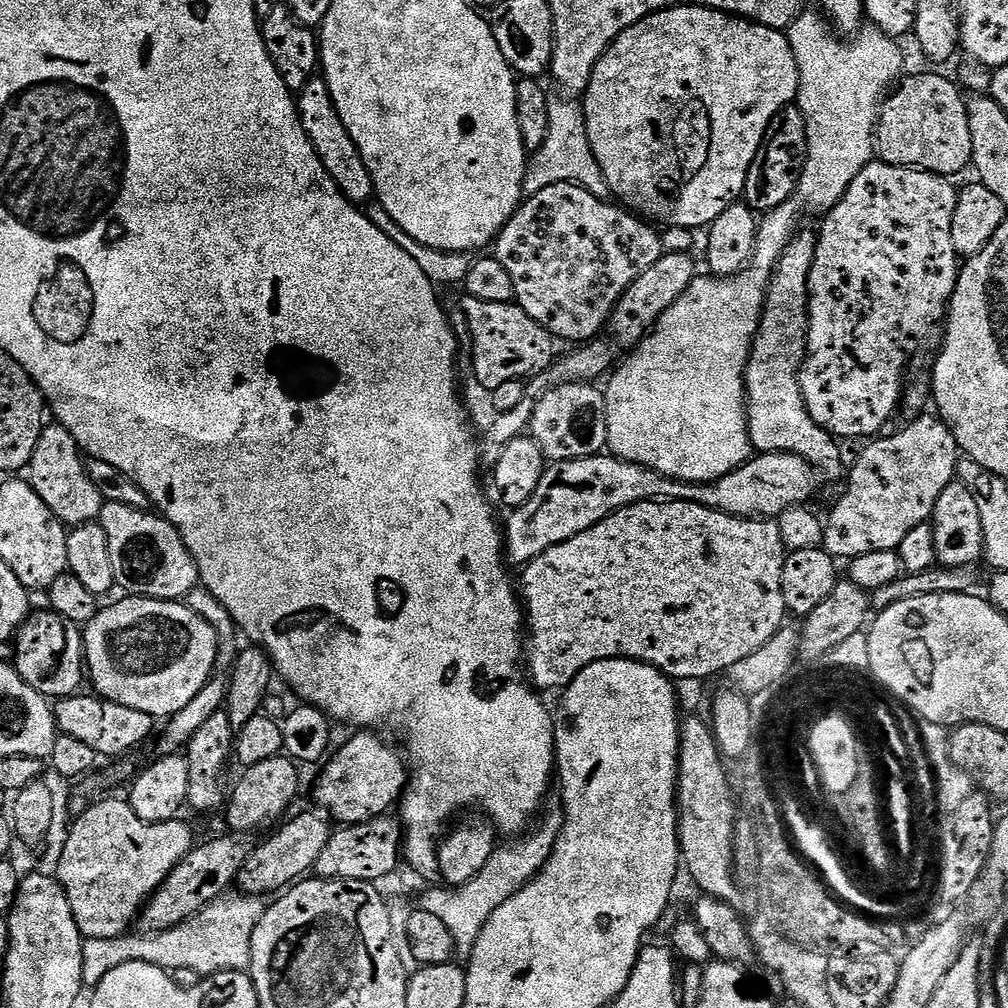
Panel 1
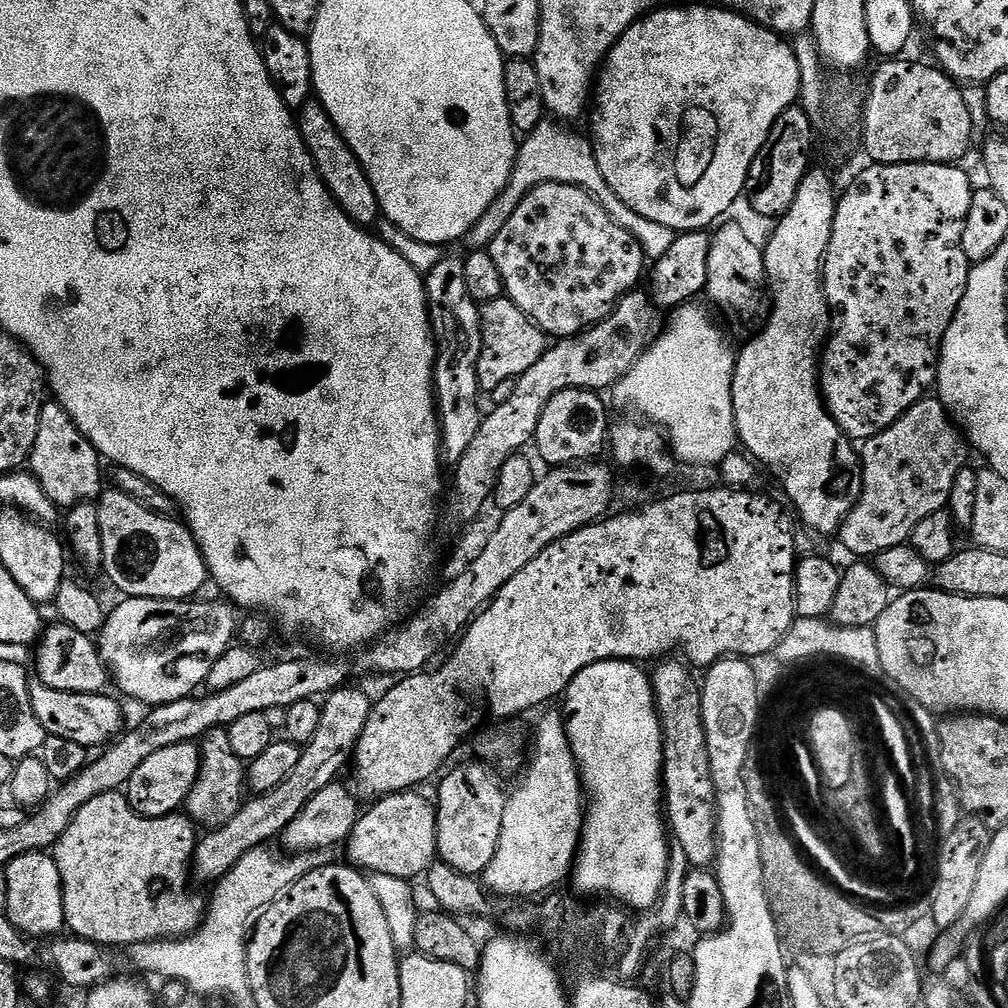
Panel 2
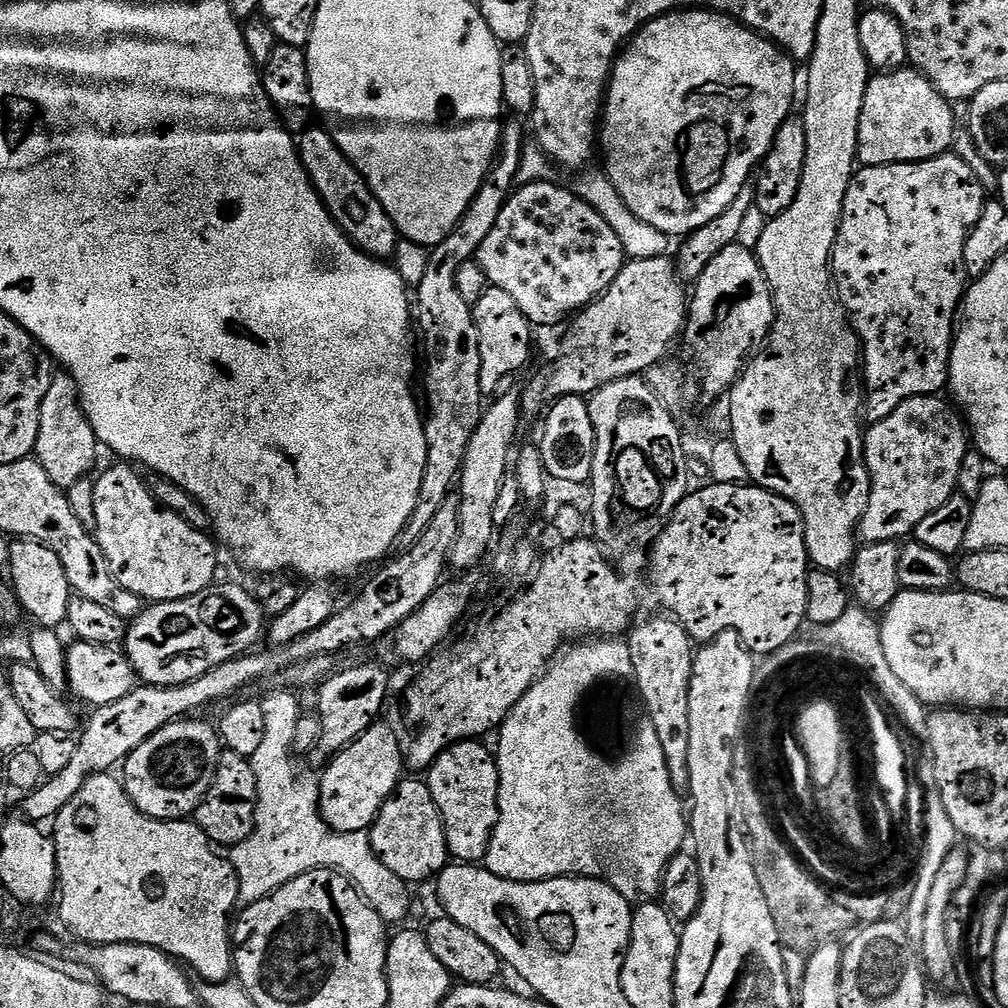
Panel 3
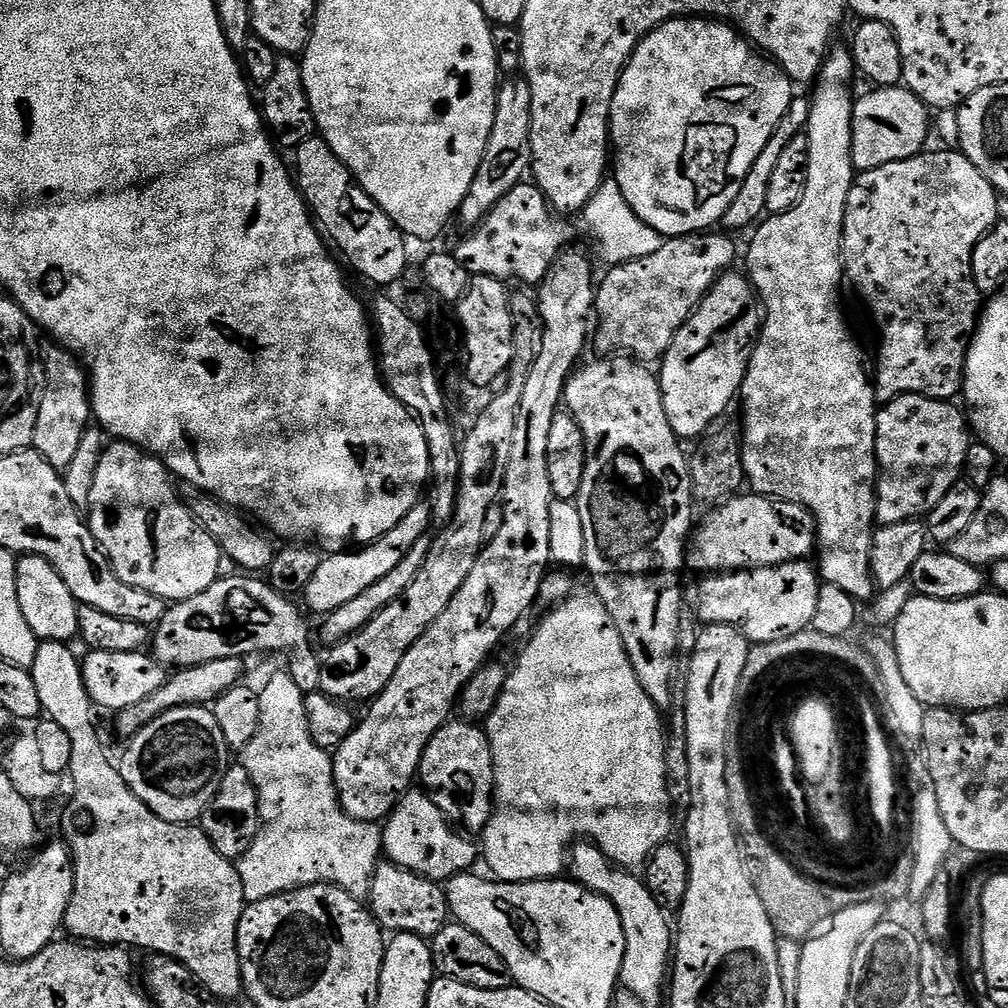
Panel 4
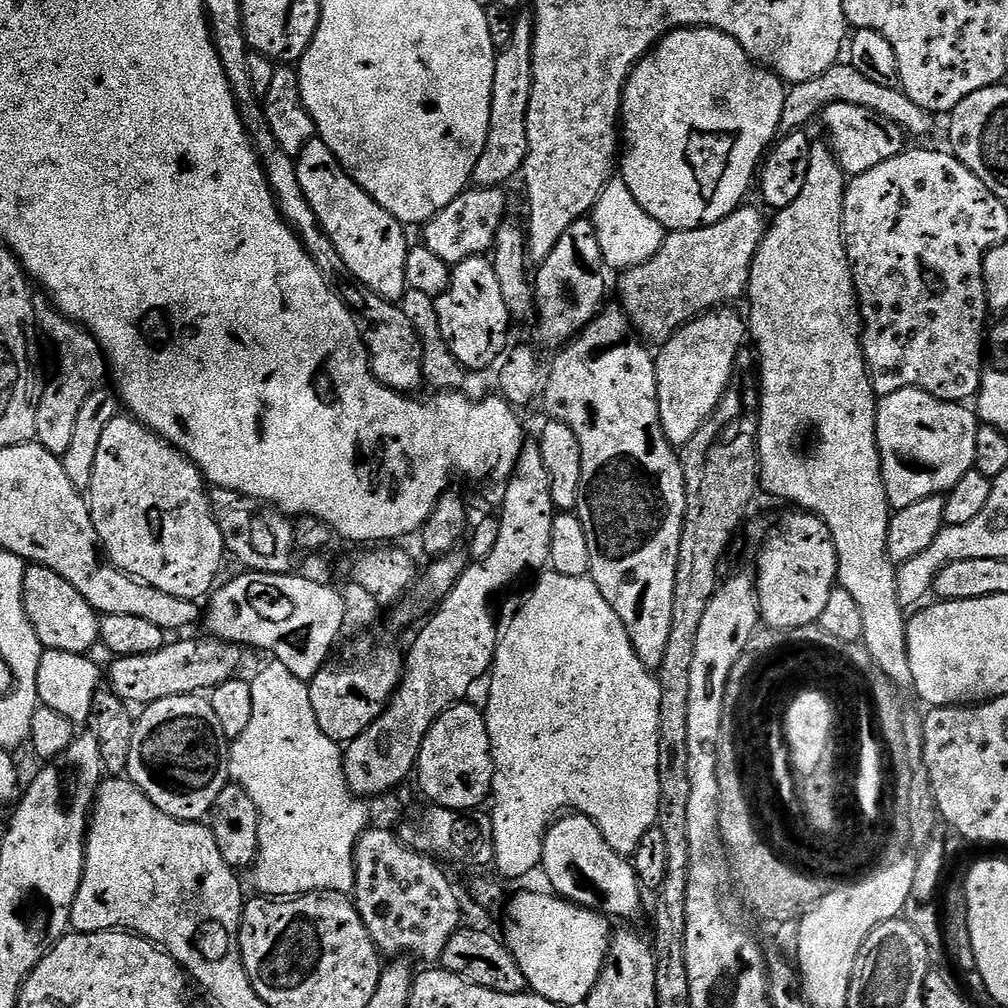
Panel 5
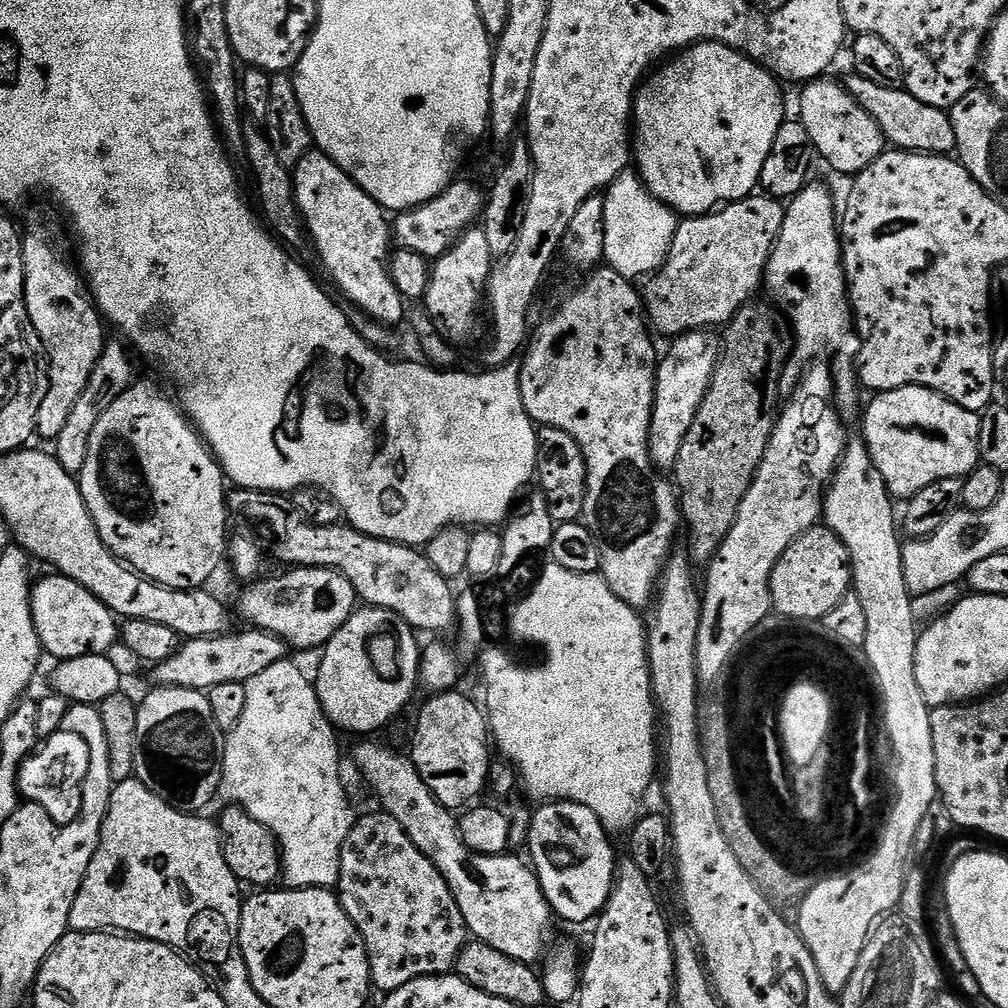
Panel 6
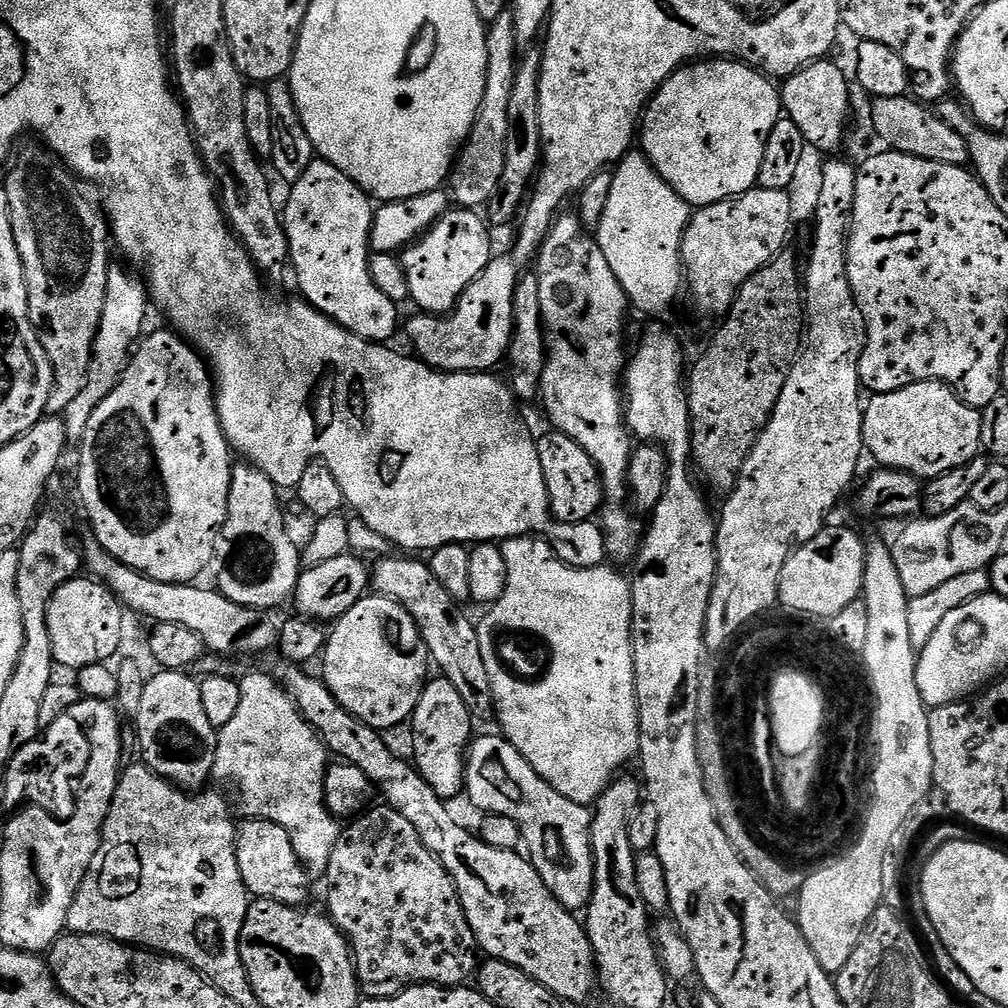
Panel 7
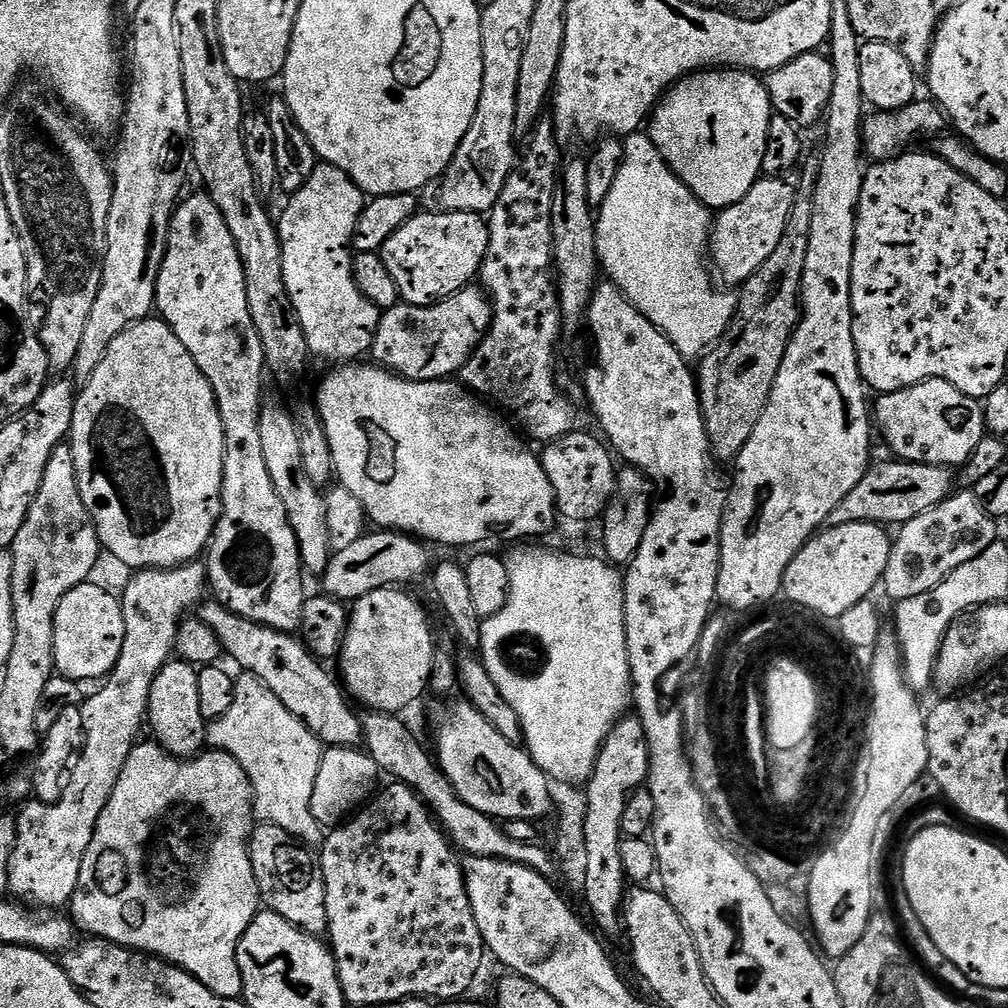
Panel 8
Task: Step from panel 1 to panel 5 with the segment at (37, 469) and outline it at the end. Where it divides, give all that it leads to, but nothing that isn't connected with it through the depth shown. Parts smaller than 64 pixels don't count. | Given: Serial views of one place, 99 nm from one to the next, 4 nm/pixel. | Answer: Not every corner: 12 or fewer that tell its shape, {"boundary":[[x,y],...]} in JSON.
{"boundary":[[37,307],[56,351],[36,440],[64,457],[78,410],[109,366],[92,333],[55,307]]}

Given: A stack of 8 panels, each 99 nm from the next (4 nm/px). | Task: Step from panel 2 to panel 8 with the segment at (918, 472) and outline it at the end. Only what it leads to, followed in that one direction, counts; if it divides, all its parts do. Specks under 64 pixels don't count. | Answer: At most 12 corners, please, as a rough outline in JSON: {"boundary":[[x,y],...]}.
{"boundary":[[945,380],[874,404],[891,455],[962,466],[986,435],[981,401]]}

